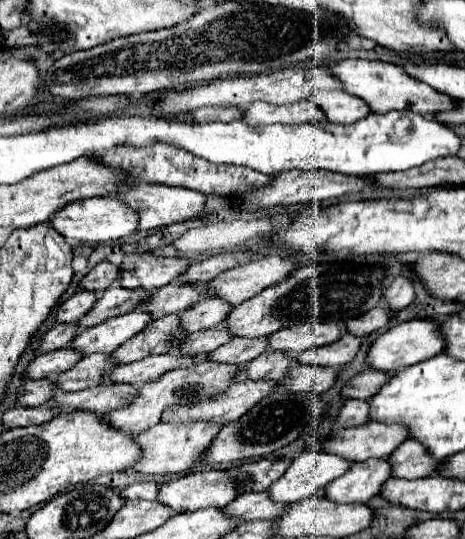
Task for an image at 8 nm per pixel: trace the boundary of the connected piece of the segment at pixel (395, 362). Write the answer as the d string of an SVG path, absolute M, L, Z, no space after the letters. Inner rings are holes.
M411 320L411 322L401 322L393 326L391 330L383 332L367 350L367 364L369 368L381 370L381 372L397 372L403 366L413 366L417 362L423 362L427 358L433 358L435 354L443 352L443 338L439 338L437 324L431 320Z

